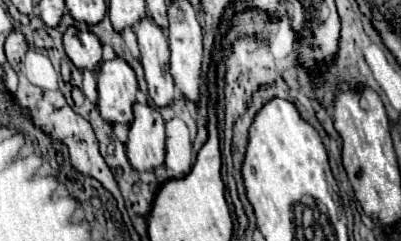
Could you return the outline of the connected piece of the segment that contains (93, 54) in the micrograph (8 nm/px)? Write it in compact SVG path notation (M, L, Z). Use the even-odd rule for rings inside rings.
M69 27L63 37L63 43L67 57L79 71L99 71L101 43L91 31L79 31L77 27Z

